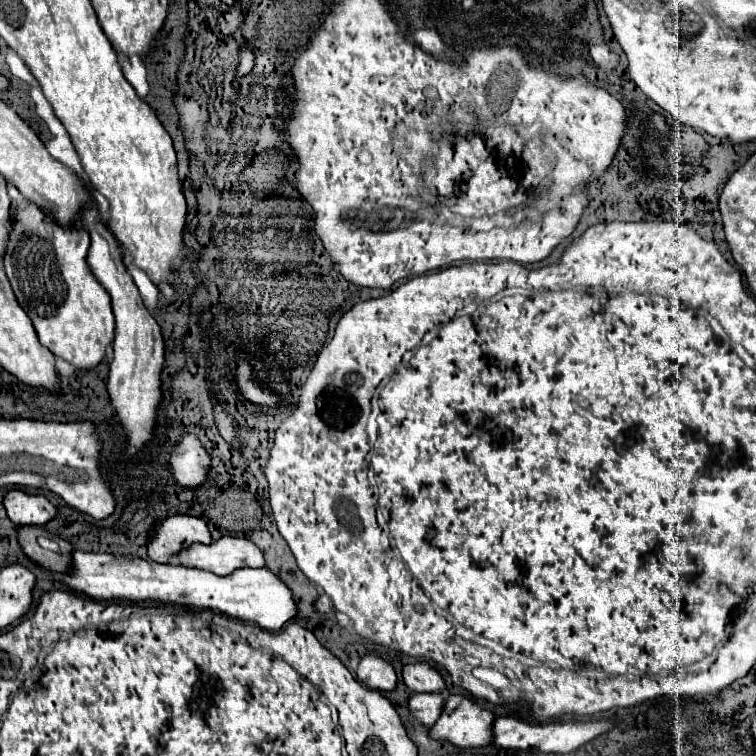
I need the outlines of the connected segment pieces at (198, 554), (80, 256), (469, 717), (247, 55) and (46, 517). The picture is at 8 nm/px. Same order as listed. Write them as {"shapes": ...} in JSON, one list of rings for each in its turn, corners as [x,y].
{"shapes":[[[[224,535],[218,541],[204,545],[194,543],[176,555],[178,565],[204,569],[216,575],[230,575],[240,567],[264,567],[262,551],[246,537]]],[[[28,203],[24,211],[12,213],[12,231],[8,241],[8,251],[4,255],[4,269],[12,283],[14,295],[20,307],[32,319],[40,343],[56,357],[72,363],[78,369],[94,369],[104,353],[106,347],[114,339],[114,315],[110,307],[108,291],[96,281],[92,271],[86,265],[86,255],[90,249],[90,235],[82,229],[62,229],[56,225],[54,219],[44,215],[34,203]]],[[[448,695],[444,701],[444,711],[440,715],[440,719],[430,727],[430,737],[440,739],[440,741],[450,741],[452,745],[460,747],[460,749],[468,749],[468,747],[484,747],[492,741],[490,735],[490,725],[494,721],[494,713],[480,707],[476,701],[464,697],[464,695]]],[[[244,45],[242,55],[240,55],[240,65],[238,65],[238,77],[246,75],[246,73],[252,69],[252,65],[254,65],[254,55],[252,55],[252,53],[248,51],[248,47]]],[[[24,489],[6,491],[4,507],[14,525],[44,525],[56,515],[56,507],[44,495],[32,495]]]]}

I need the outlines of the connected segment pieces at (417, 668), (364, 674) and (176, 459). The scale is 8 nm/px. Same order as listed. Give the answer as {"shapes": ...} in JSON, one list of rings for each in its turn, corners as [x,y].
{"shapes":[[[[428,663],[404,665],[402,679],[406,687],[416,693],[444,693],[446,691],[442,675]]],[[[366,655],[362,657],[356,675],[360,683],[368,689],[376,691],[392,691],[396,687],[396,673],[388,661],[376,655]]],[[[182,435],[182,441],[174,447],[170,457],[170,467],[180,487],[200,487],[208,477],[210,455],[202,447],[196,435]]]]}

